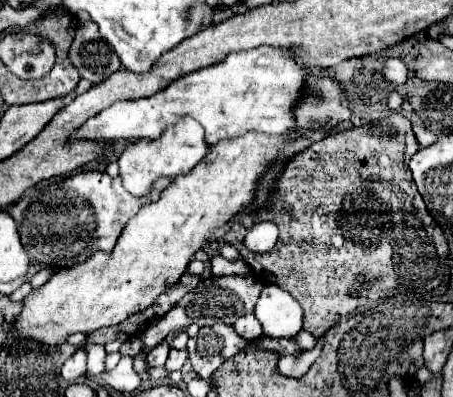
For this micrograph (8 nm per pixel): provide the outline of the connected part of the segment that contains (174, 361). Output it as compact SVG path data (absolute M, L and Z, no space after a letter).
M171 348L171 350L169 350L169 358L167 358L167 362L165 362L165 368L167 368L169 372L181 370L183 364L185 364L185 360L187 360L187 350L175 350L175 348Z

